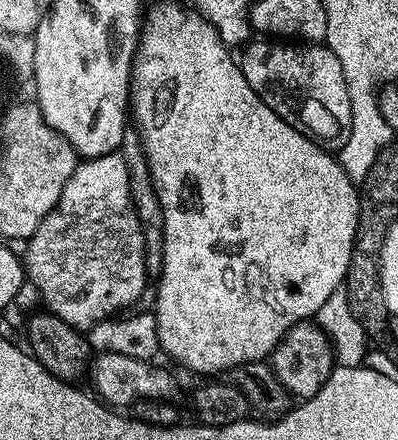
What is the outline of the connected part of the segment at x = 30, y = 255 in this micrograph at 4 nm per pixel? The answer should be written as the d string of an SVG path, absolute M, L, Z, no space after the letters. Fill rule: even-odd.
M120 152L102 157L90 157L75 167L59 203L39 223L24 246L23 262L28 284L33 284L45 300L44 308L63 323L75 329L88 330L96 321L103 321L120 314L120 309L133 305L145 293L145 239L142 220L137 214L129 186L127 167Z

